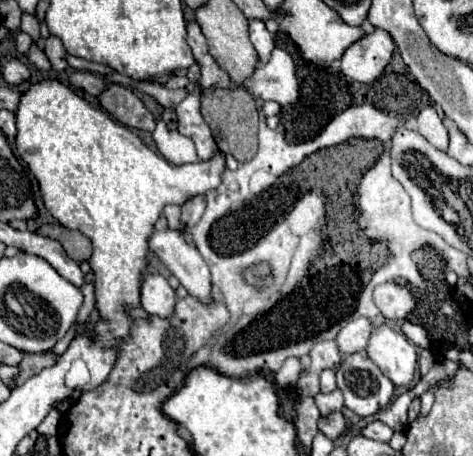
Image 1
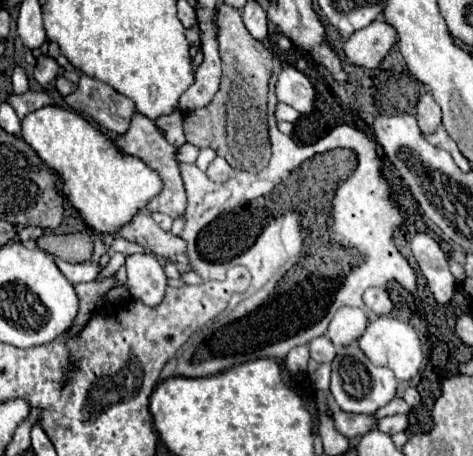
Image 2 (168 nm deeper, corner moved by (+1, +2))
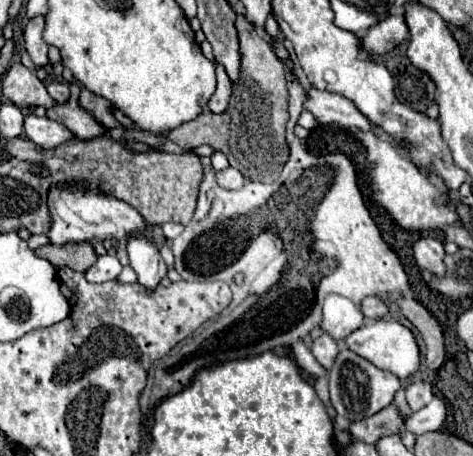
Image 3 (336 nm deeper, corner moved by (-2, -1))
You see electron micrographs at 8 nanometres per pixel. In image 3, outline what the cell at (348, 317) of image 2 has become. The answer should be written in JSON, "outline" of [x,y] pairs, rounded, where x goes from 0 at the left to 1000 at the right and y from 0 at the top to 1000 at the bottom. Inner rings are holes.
{"outline":[[[691,647],[683,664],[683,704],[679,721],[696,730],[708,748],[725,748],[742,726],[767,713],[763,678],[721,647]]]}

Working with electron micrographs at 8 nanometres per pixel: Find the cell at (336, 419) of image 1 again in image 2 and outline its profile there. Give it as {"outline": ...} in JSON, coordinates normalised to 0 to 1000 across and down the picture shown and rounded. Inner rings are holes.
{"outline":[[[702,882],[702,904],[706,904],[706,939],[740,961],[740,956],[765,956],[778,943],[786,943],[795,934],[791,912],[774,912],[774,908],[736,908],[719,895],[710,895],[710,886]]]}

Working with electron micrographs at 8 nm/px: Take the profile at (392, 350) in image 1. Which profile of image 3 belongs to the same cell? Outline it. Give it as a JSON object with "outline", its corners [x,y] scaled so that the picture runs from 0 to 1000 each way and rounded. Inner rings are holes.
{"outline":[[[797,700],[789,708],[776,708],[776,713],[751,721],[742,735],[734,735],[729,757],[746,774],[755,774],[755,779],[772,783],[776,792],[784,792],[793,805],[839,822],[848,836],[865,831],[886,809],[886,761],[882,761],[882,748],[877,748],[873,730],[860,717],[852,717],[848,708],[839,708],[839,704]]]}

